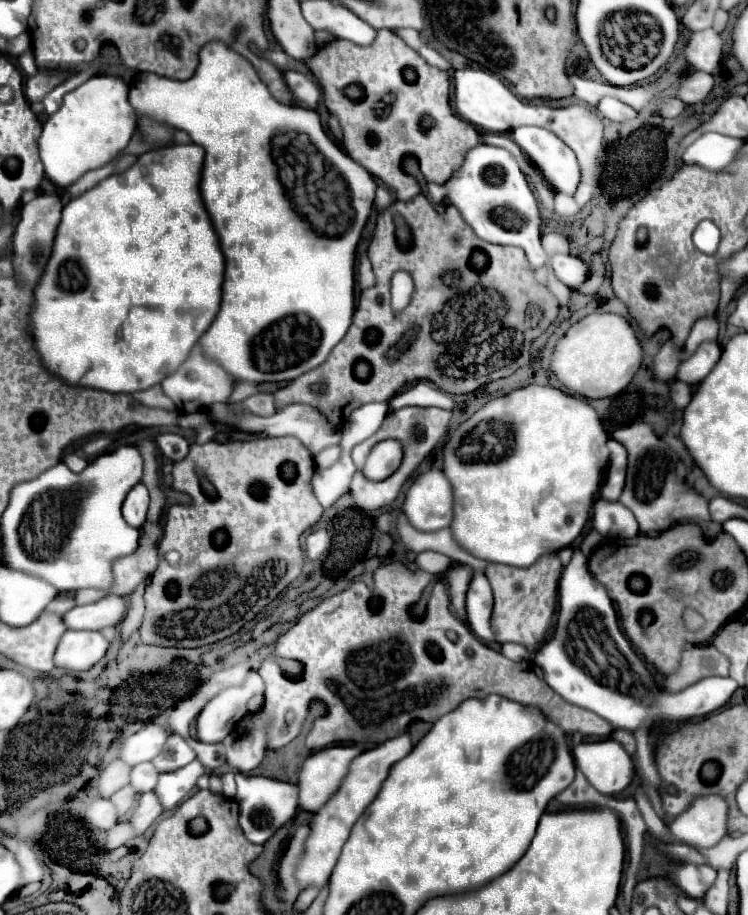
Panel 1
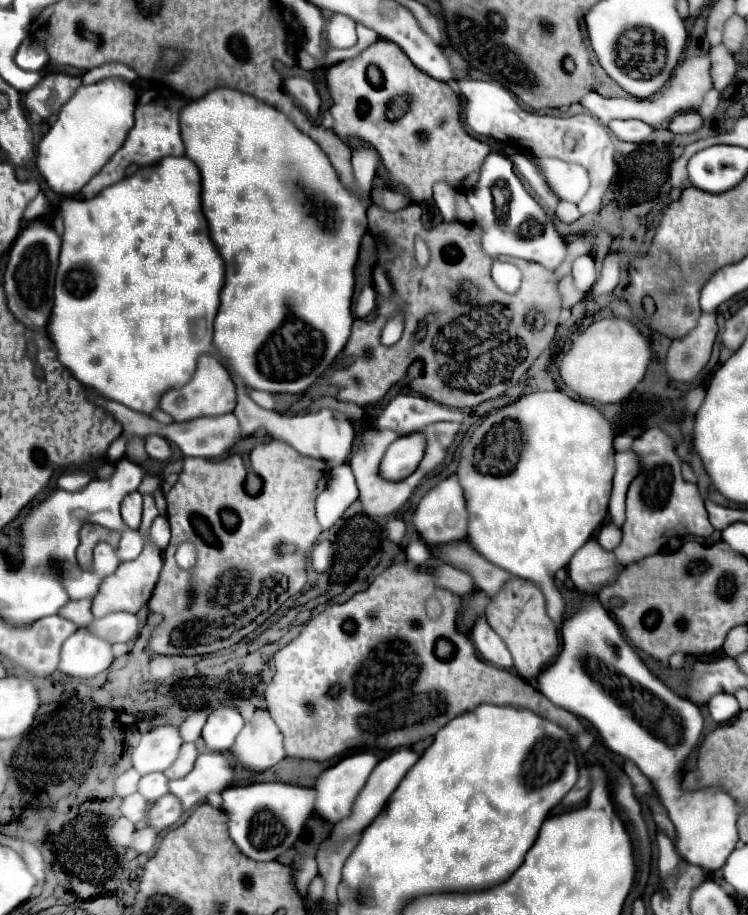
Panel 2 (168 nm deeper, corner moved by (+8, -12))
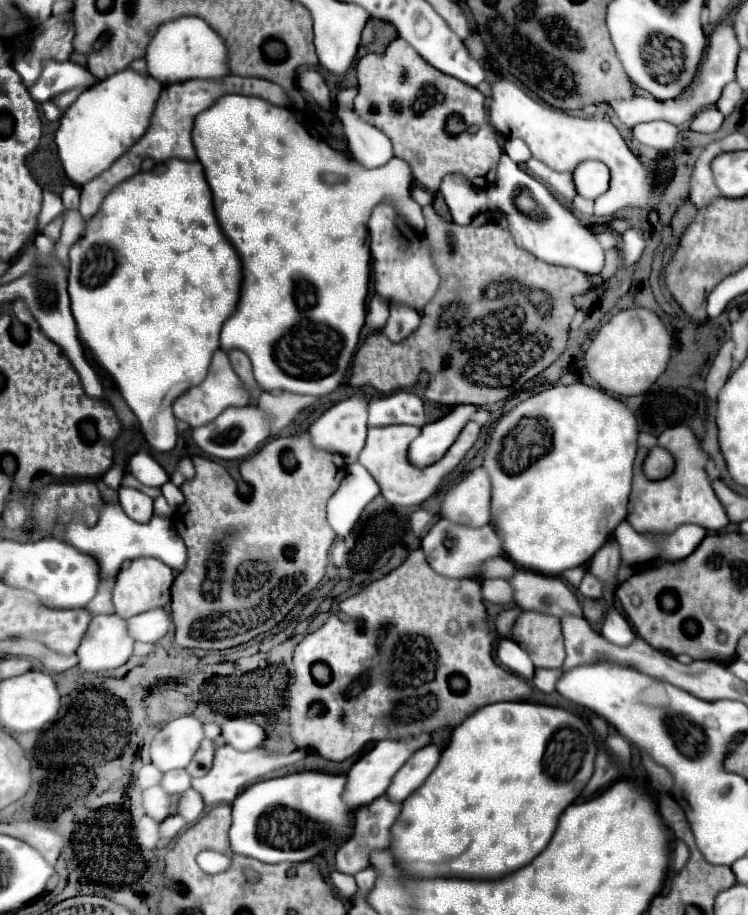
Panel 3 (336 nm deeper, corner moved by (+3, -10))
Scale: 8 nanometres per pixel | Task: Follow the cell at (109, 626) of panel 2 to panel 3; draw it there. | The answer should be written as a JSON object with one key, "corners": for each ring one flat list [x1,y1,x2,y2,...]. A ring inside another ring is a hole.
{"corners":[[158,608,158,610,150,610,150,612,142,612,138,616,132,616,126,620,128,626,128,634,138,640,138,642,156,642,160,640,170,626,168,614]]}

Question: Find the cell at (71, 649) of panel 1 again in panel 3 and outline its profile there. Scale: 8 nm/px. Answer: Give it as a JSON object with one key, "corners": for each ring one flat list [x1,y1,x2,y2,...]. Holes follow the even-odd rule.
{"corners":[[112,614,112,616,94,616,78,650,78,668,84,672,104,672,122,666,130,654,132,654,132,644,134,640,126,634,126,620]]}

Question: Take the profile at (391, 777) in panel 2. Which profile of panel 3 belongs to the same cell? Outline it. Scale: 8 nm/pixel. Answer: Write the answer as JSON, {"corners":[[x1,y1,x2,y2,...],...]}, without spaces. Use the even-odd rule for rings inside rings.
{"corners":[[432,744,414,752,412,758,394,774,392,784,386,790,386,796,392,802,402,802,404,798,408,798,428,778,428,774,438,764,438,758,440,750]]}

